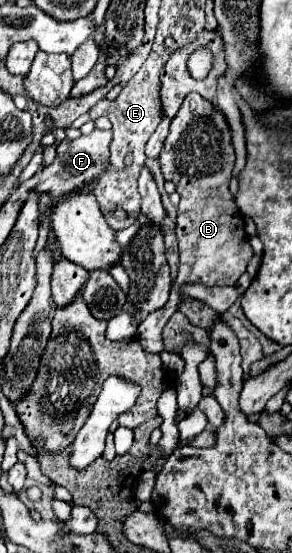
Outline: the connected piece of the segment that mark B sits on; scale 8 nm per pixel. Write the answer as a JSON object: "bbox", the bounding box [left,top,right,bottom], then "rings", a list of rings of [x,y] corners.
{"bbox":[138,94,254,352],"rings":[[[188,94],[170,124],[170,134],[160,152],[164,178],[174,182],[176,192],[180,194],[176,222],[176,236],[180,244],[180,270],[172,284],[168,302],[160,310],[148,314],[146,320],[142,320],[138,326],[138,340],[150,352],[162,352],[160,334],[164,324],[178,310],[178,304],[184,298],[184,284],[234,286],[236,280],[246,272],[246,266],[254,256],[250,240],[244,232],[244,218],[240,216],[228,190],[234,162],[236,154],[226,116],[200,94]]]}

